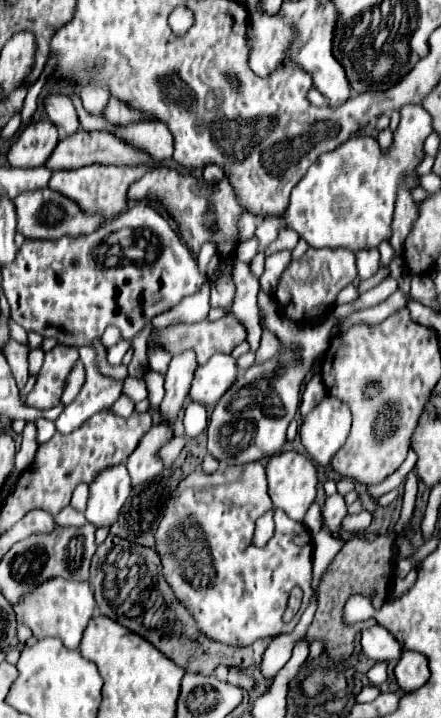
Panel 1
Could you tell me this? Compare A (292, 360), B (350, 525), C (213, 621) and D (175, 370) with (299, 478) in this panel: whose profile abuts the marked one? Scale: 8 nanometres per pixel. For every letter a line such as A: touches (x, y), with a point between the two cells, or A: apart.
A: touches (275, 453)
B: apart
C: touches (271, 499)
D: apart

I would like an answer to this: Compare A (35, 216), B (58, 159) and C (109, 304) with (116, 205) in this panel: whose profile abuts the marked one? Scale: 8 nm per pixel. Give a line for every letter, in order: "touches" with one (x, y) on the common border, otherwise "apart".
A: touches (77, 202)
B: touches (103, 164)
C: touches (117, 213)

